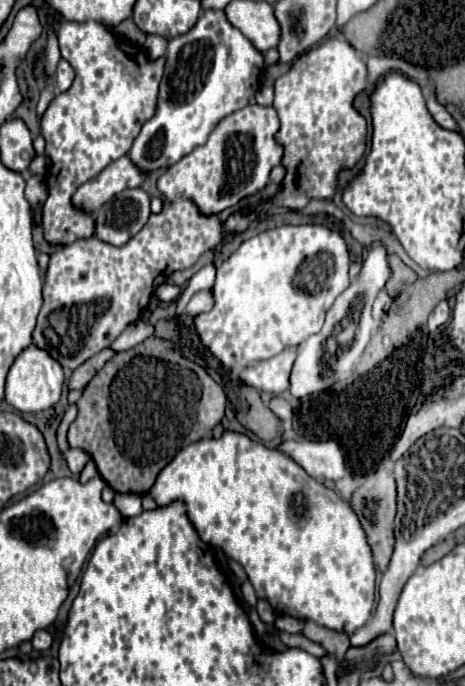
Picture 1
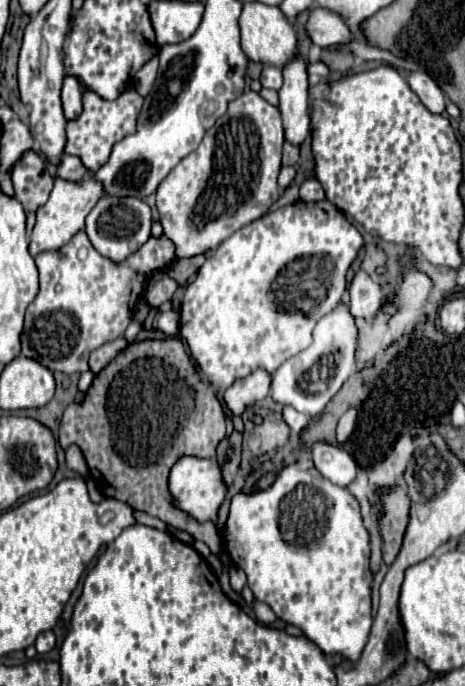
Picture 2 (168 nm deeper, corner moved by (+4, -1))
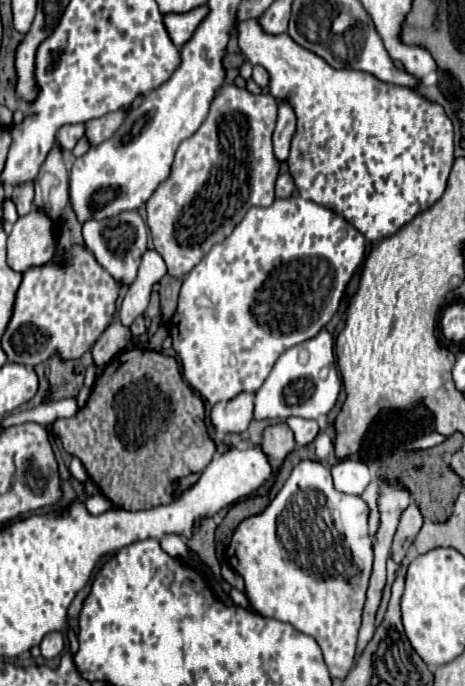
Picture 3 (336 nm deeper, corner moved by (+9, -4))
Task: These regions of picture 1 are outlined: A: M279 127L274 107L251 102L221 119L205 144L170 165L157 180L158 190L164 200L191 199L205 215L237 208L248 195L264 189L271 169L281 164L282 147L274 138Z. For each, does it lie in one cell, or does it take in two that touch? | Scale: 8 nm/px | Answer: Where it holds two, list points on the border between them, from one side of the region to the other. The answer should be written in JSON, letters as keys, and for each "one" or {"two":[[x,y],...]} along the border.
{"A":"one"}

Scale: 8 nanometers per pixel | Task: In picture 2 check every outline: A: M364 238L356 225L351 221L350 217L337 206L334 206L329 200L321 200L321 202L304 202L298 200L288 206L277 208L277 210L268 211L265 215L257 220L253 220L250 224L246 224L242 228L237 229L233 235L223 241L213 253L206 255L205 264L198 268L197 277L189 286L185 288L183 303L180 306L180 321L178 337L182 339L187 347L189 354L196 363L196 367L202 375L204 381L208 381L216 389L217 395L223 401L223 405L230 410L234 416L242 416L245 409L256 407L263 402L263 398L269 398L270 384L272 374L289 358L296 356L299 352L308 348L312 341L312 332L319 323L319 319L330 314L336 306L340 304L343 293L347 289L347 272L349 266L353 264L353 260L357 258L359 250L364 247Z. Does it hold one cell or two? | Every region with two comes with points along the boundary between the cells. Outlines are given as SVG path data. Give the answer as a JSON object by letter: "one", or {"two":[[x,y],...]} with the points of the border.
{"A":{"two":[[271,375],[259,367],[244,377],[237,379],[220,397]]}}

